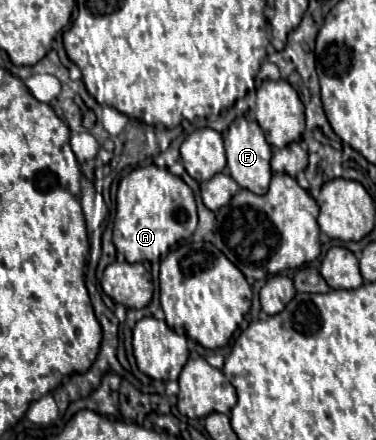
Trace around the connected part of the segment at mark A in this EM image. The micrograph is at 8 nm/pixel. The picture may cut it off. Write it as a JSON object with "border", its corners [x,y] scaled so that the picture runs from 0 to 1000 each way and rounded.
{"border":[[[412,373],[364,382],[316,414],[301,555],[338,595],[434,591],[460,555],[503,541],[524,514],[524,468],[508,427],[449,386]]]}

